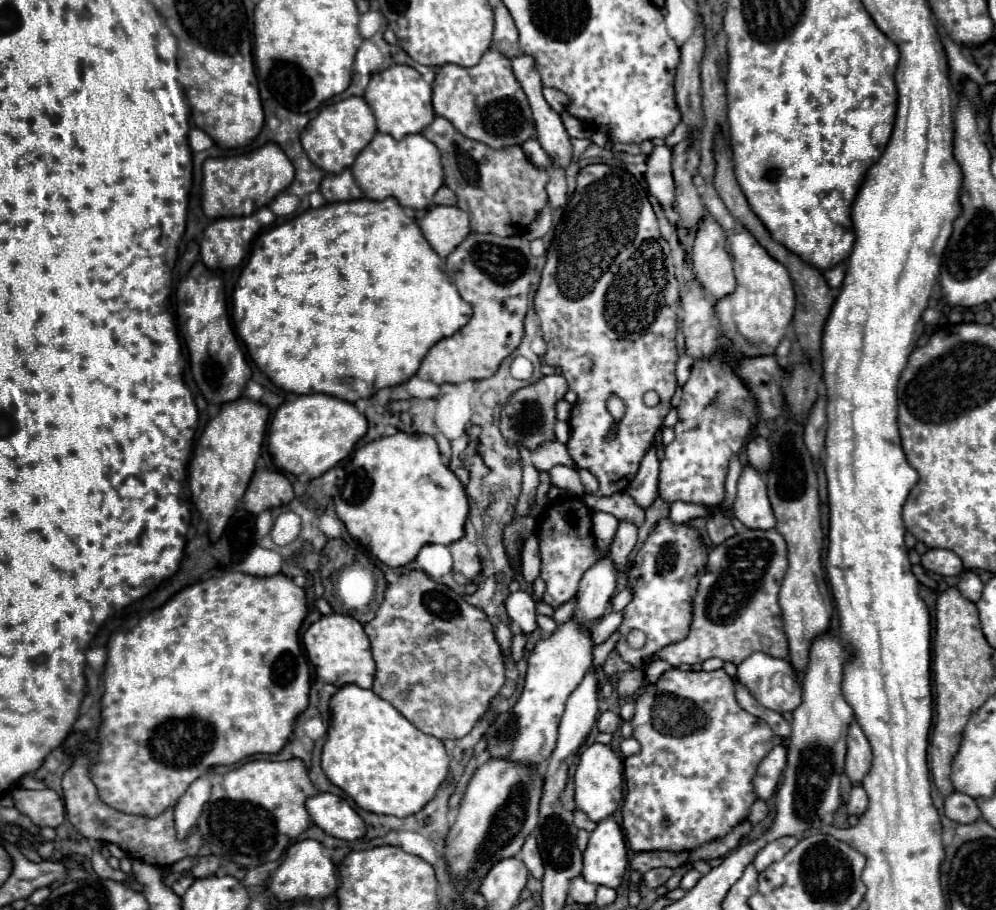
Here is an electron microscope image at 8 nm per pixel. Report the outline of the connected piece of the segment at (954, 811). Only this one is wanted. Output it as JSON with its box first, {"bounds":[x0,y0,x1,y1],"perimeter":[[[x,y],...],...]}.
{"bounds":[944,791,980,823],"perimeter":[[[954,791],[944,799],[944,815],[956,823],[974,823],[980,817],[980,809],[972,797]]]}

